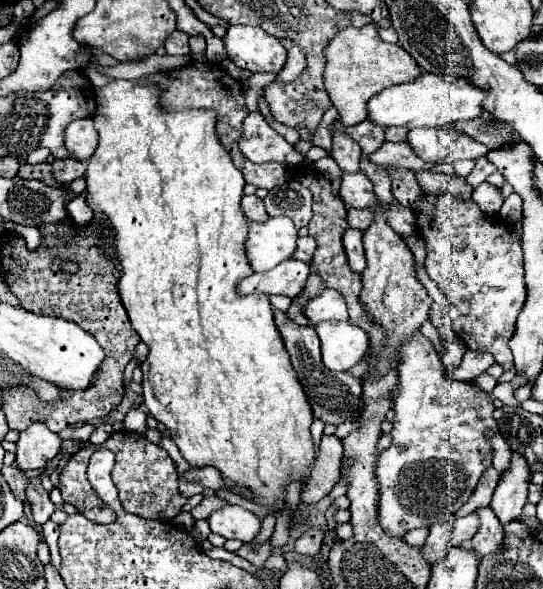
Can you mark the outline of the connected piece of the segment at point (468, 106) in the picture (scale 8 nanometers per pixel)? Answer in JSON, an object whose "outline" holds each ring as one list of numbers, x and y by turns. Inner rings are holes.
{"outline":[[423,73,419,79,407,83,407,85,395,85,389,89,383,89,379,95,375,95,369,101,369,119,379,127,445,127,463,119,473,119,483,113,483,101,485,101,483,89,475,87,469,79,457,77,457,75,433,75]]}

